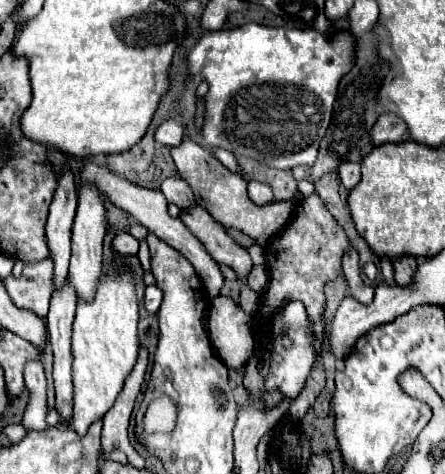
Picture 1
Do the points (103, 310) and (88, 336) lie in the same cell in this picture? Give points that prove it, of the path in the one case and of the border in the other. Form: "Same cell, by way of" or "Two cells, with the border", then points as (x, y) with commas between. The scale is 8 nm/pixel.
Same cell, by way of (95, 334)

